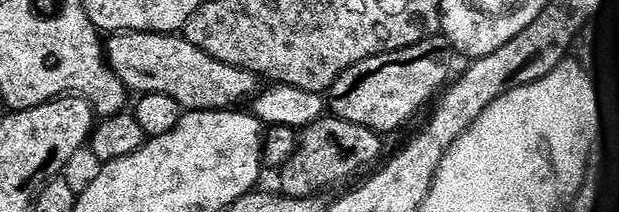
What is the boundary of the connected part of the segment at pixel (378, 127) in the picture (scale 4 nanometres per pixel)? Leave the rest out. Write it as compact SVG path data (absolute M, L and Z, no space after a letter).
M432 37L405 49L369 57L339 74L329 92L330 114L376 133L395 131L444 90L451 55L446 38Z

